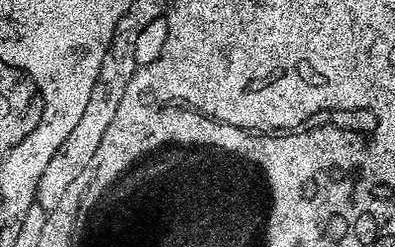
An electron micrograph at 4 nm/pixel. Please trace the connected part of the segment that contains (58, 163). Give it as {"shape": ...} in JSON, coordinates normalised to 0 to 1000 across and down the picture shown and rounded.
{"shape":[[[256,308],[238,336],[238,368],[228,368],[228,417],[218,417],[218,449],[208,449],[208,482],[197,482],[187,530],[167,547],[167,579],[147,595],[137,644],[106,692],[106,725],[96,725],[91,761],[91,826],[124,854],[149,850],[157,806],[172,794],[177,741],[187,741],[213,704],[218,676],[233,668],[238,611],[253,603],[258,547],[268,547],[268,514],[278,514],[278,482],[289,482],[289,449],[299,449],[299,417],[309,417],[309,385],[319,368],[319,324],[306,312]]]}

